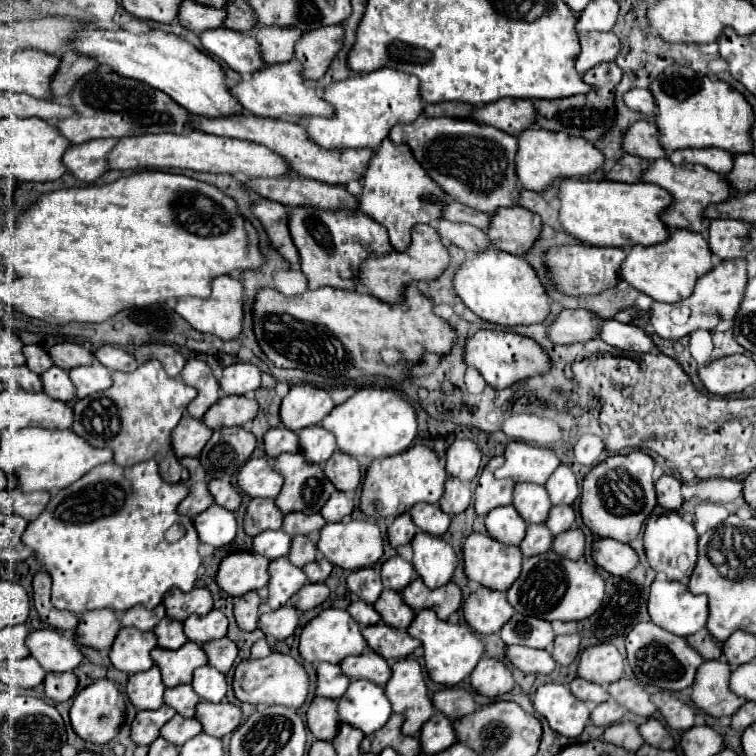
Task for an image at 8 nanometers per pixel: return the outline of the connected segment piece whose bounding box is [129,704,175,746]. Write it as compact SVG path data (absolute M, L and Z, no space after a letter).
M165 704L157 710L137 712L137 716L131 724L131 736L129 738L135 744L149 746L159 736L159 730L163 728L163 724L173 718L173 714L175 714L175 710L171 706L165 706Z

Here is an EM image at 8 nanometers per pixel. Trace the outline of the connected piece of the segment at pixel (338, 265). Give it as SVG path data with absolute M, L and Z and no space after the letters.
M291 208L289 228L297 250L301 252L301 270L309 280L309 288L323 286L355 290L359 286L359 266L369 256L385 256L393 252L387 232L381 224L369 220L365 214L355 216L345 212L327 212L315 208Z

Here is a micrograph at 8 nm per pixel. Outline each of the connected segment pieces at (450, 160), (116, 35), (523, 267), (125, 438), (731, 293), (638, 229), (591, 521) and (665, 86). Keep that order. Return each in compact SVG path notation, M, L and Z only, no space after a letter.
M419 116L413 124L395 126L389 138L395 144L407 144L427 174L457 202L495 214L503 206L515 206L521 198L515 172L517 138L499 128L473 120Z
M83 30L75 36L73 48L83 54L89 54L101 66L107 66L109 70L121 76L145 82L165 92L191 114L203 118L223 118L233 114L237 116L243 112L237 100L229 96L229 86L225 84L225 72L221 64L175 34L153 30L149 34L137 36L127 30Z
M497 248L473 254L457 270L453 286L461 296L461 300L465 302L465 306L491 324L529 326L529 324L541 324L549 316L551 300L547 296L547 290L523 256L507 254Z
M157 360L141 364L135 372L113 372L111 388L81 398L73 404L75 420L71 430L95 448L111 448L113 462L133 466L145 460L159 464L159 474L169 484L189 480L189 472L179 464L171 450L171 430L179 424L187 404L197 392L181 378L169 378Z
M745 258L725 260L697 280L697 286L689 298L675 304L655 302L649 314L649 324L655 328L655 332L661 338L667 338L667 340L681 340L693 328L713 330L719 322L735 318L737 308L741 306L741 300L745 294L745 284L747 284L747 260Z
M567 178L559 188L559 220L571 236L593 246L619 246L629 248L633 244L653 246L661 240L669 240L669 228L661 224L661 208L669 208L673 198L657 184L649 182L611 182L611 180L579 180Z
M631 452L625 456L609 456L587 472L581 486L581 518L595 534L613 538L617 542L631 542L643 528L647 516L655 508L655 462L645 452Z
M669 66L659 78L653 80L649 88L657 100L659 110L655 116L655 124L661 130L661 146L665 150L673 152L679 148L721 148L733 154L753 150L751 128L755 124L755 114L751 104L745 100L745 96L735 88L731 88L731 84L721 80L711 82L707 76L693 72L689 66Z

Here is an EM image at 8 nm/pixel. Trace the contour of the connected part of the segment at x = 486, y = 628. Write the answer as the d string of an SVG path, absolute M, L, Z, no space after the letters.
M477 586L463 602L465 622L477 634L493 634L513 616L513 606L507 602L505 592Z

